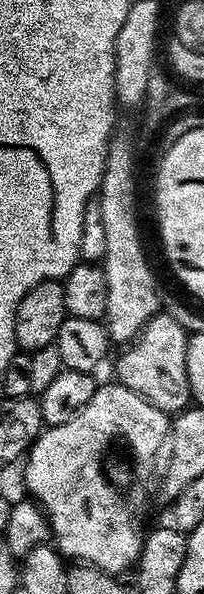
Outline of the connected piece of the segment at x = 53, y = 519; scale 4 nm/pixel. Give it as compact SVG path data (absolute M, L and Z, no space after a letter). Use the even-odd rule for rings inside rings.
M111 381L107 387L106 384L99 386L92 401L88 401L88 405L84 405L84 409L80 409L72 421L46 427L31 443L24 459L26 487L31 491L27 492L46 512L53 542L67 560L88 563L113 576L122 573L118 571L129 572L135 566L137 557L142 552L144 538L144 530L139 525L139 514L146 503L146 491L158 450L161 447L163 450L171 426L172 419L167 412L156 409L156 405L132 393L132 389Z

